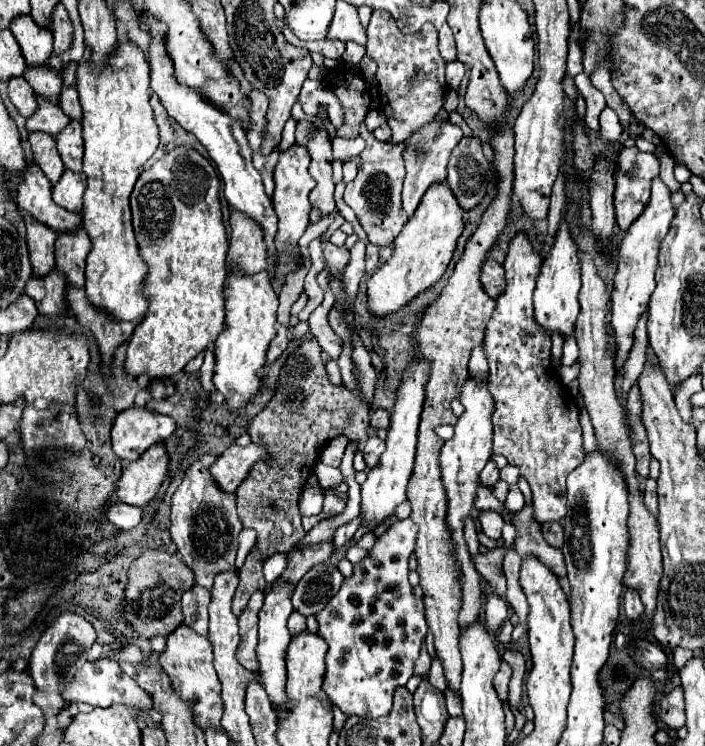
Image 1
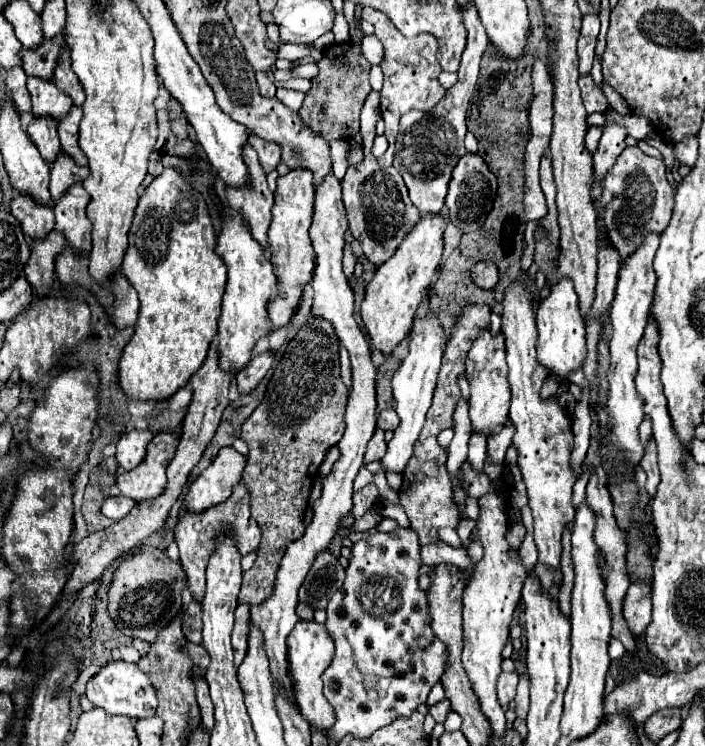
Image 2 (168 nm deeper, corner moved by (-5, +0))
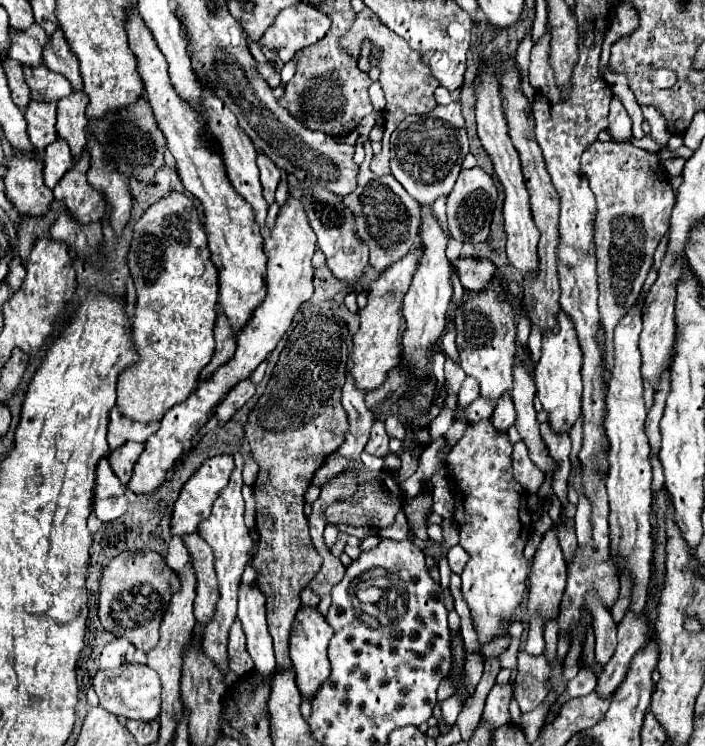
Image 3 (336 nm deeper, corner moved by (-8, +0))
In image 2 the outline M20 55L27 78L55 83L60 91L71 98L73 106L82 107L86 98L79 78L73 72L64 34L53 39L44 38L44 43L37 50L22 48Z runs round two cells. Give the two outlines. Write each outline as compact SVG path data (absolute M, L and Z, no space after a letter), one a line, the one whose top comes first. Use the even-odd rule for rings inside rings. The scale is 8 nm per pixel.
M64 34L53 39L44 38L44 43L37 47L37 50L25 50L25 48L22 48L20 55L23 71L25 71L27 78L52 82L63 46L66 46Z
M63 46L61 56L58 57L52 83L71 98L73 106L82 107L86 98L79 78L73 72L70 49L67 46Z

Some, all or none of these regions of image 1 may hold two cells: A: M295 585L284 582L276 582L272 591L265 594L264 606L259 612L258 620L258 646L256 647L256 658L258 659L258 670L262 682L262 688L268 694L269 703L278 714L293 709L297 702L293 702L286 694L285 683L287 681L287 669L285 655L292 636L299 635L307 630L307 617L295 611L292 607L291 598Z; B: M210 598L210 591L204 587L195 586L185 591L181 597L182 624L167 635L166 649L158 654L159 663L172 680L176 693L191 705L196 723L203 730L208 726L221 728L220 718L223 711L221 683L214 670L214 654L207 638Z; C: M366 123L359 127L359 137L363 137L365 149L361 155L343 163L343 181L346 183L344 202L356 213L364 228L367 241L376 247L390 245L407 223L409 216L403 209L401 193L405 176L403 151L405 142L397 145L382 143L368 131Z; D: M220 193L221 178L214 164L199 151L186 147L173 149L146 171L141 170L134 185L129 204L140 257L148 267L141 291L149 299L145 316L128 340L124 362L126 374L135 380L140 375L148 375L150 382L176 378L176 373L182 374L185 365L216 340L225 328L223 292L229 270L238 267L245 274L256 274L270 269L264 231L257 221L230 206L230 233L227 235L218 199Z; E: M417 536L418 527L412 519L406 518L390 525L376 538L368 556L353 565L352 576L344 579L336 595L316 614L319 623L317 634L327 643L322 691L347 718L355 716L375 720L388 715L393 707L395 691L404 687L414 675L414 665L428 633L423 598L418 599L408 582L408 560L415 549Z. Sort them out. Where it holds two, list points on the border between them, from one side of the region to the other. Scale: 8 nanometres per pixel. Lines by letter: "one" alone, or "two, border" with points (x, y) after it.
A: two, border (294, 609), (286, 621), (287, 629), (291, 636)
B: two, border (182, 624), (194, 630), (206, 636)
C: two, border (360, 156), (357, 163), (357, 173), (347, 184)
D: two, border (229, 236), (225, 258), (228, 270)
E: one

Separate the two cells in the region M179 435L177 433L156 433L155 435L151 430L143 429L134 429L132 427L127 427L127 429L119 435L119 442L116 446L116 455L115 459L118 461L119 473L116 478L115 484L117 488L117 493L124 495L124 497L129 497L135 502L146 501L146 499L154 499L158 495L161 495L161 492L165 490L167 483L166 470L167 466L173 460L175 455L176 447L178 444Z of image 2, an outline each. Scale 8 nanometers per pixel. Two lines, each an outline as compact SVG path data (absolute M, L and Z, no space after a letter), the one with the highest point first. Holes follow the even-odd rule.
M130 426L119 435L115 455L120 466L119 471L131 471L143 462L153 436L149 428L140 431Z
M156 433L151 439L145 459L131 471L119 471L115 484L117 493L135 502L154 499L165 490L167 466L173 460L179 435Z

